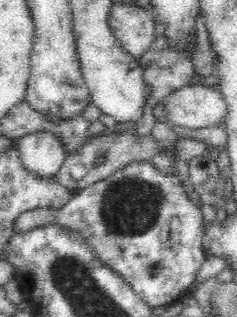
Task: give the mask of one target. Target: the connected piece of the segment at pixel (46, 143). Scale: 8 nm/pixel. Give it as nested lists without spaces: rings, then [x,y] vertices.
[[[44,129],[16,138],[16,148],[22,168],[37,177],[53,177],[66,158],[61,142]]]

